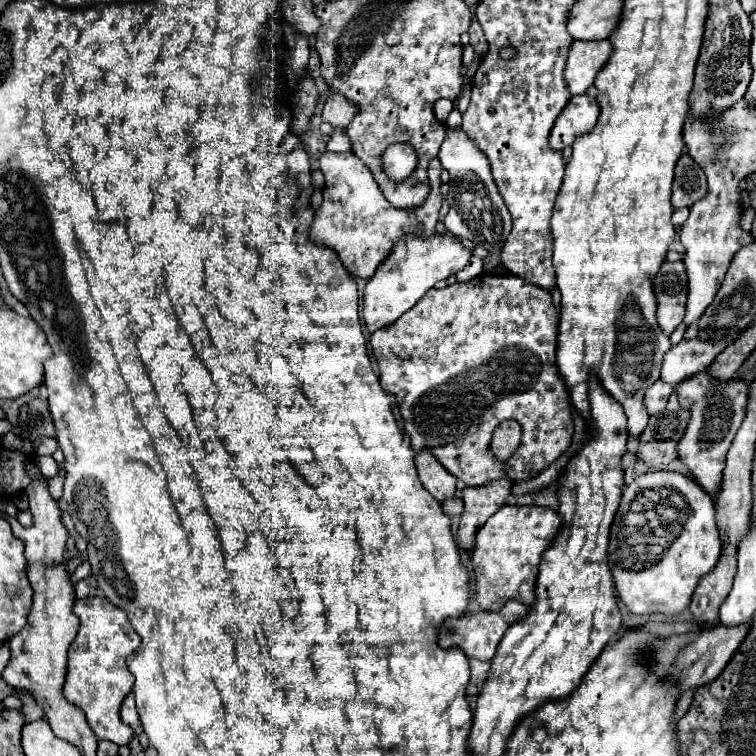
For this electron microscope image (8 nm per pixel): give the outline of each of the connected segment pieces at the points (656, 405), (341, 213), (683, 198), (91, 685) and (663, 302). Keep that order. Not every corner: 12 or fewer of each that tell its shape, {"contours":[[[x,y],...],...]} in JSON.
{"contours":[[[663,381],[653,383],[643,399],[647,413],[657,415],[671,391]],[[323,153],[323,203],[309,239],[371,279],[405,235],[435,235],[439,159],[431,195],[395,209],[353,153]],[[683,153],[675,165],[675,209],[707,195],[703,169]],[[101,597],[75,601],[63,695],[97,739],[127,745],[125,659],[141,639]],[[665,261],[653,279],[665,335],[683,321],[687,275]]]}

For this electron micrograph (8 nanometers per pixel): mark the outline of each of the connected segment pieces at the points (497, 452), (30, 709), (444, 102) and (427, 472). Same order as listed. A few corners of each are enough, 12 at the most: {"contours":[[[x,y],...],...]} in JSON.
{"contours":[[[503,421],[493,433],[491,453],[507,463],[521,443],[519,423]],[[23,689],[19,693],[25,723],[43,717],[43,709],[35,703],[31,693]],[[449,99],[435,101],[435,117],[445,123],[453,109]],[[429,453],[415,457],[423,487],[439,501],[455,497],[455,477]]]}

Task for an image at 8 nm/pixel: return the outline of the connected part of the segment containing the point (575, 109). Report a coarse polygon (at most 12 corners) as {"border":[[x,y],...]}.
{"border":[[571,97],[551,129],[551,149],[563,151],[593,131],[599,107]]}

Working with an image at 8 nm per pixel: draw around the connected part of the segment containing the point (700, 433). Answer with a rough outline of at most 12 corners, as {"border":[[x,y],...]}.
{"border":[[707,371],[677,389],[691,421],[679,457],[719,493],[747,411],[745,381]]}

